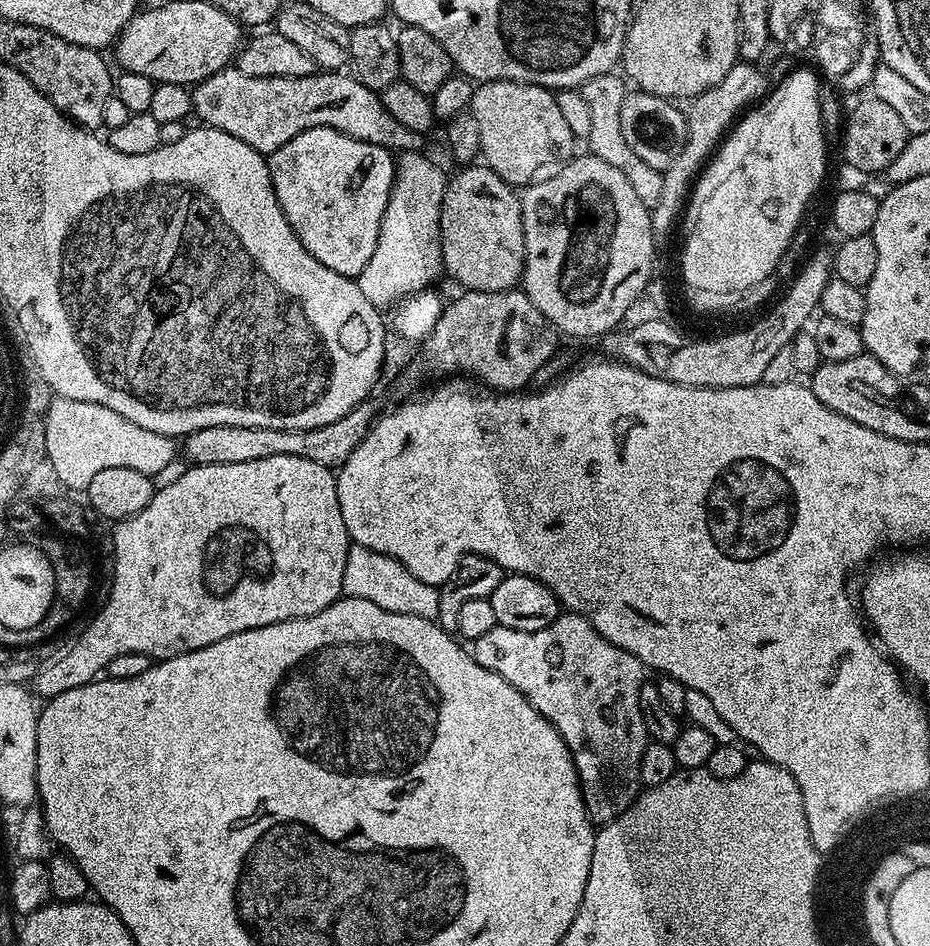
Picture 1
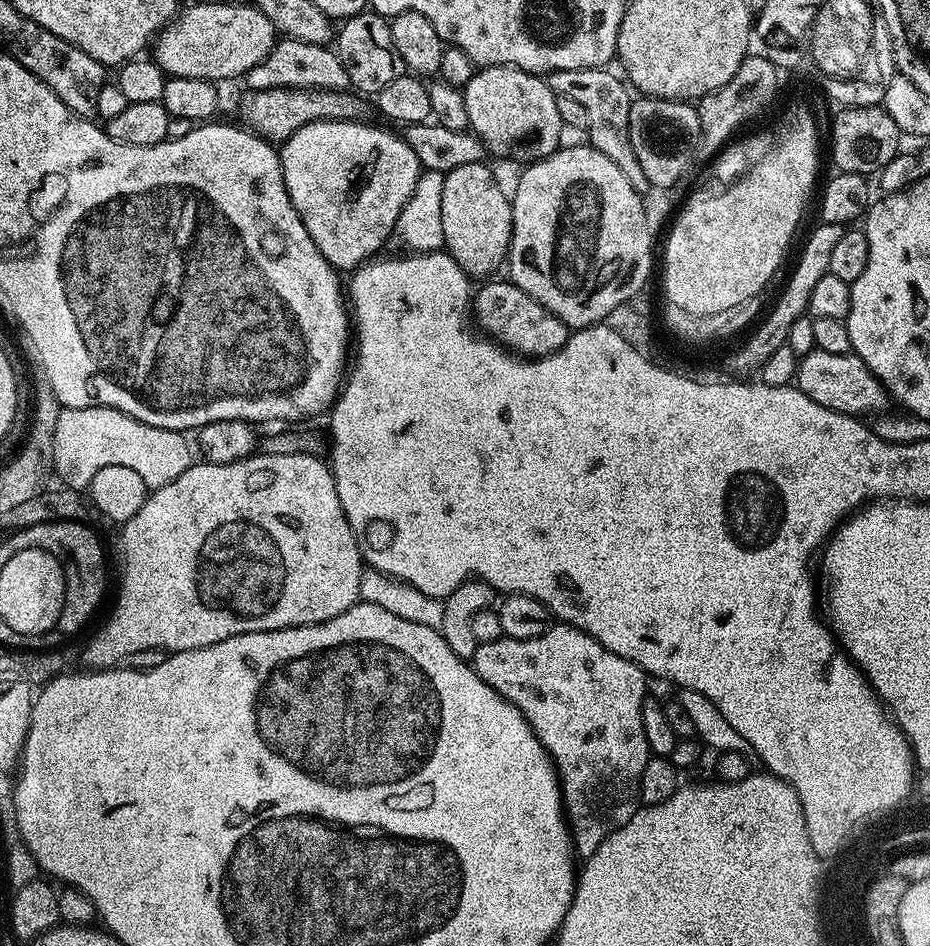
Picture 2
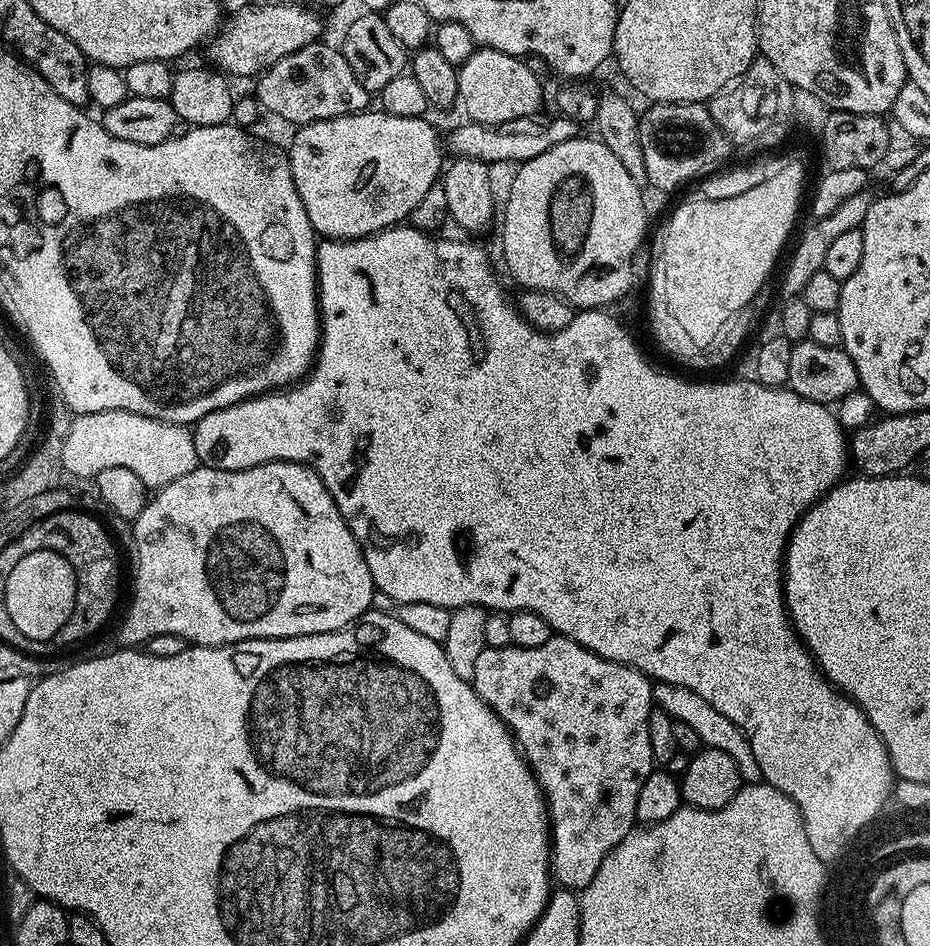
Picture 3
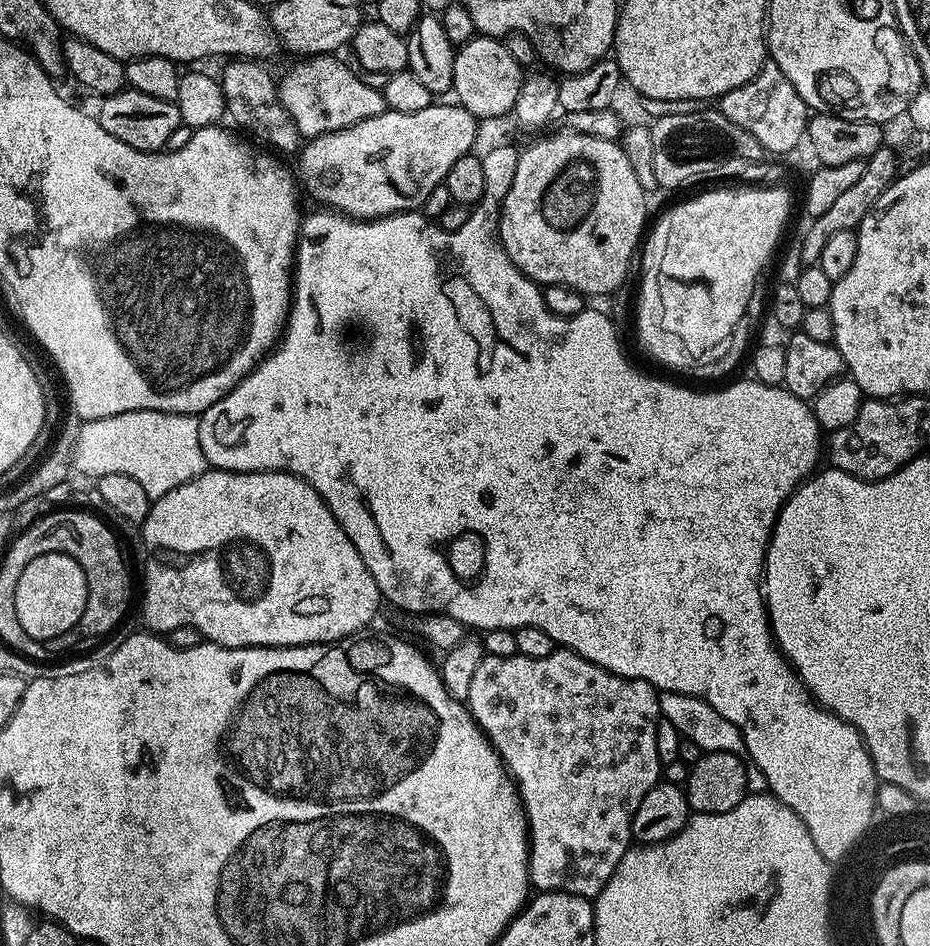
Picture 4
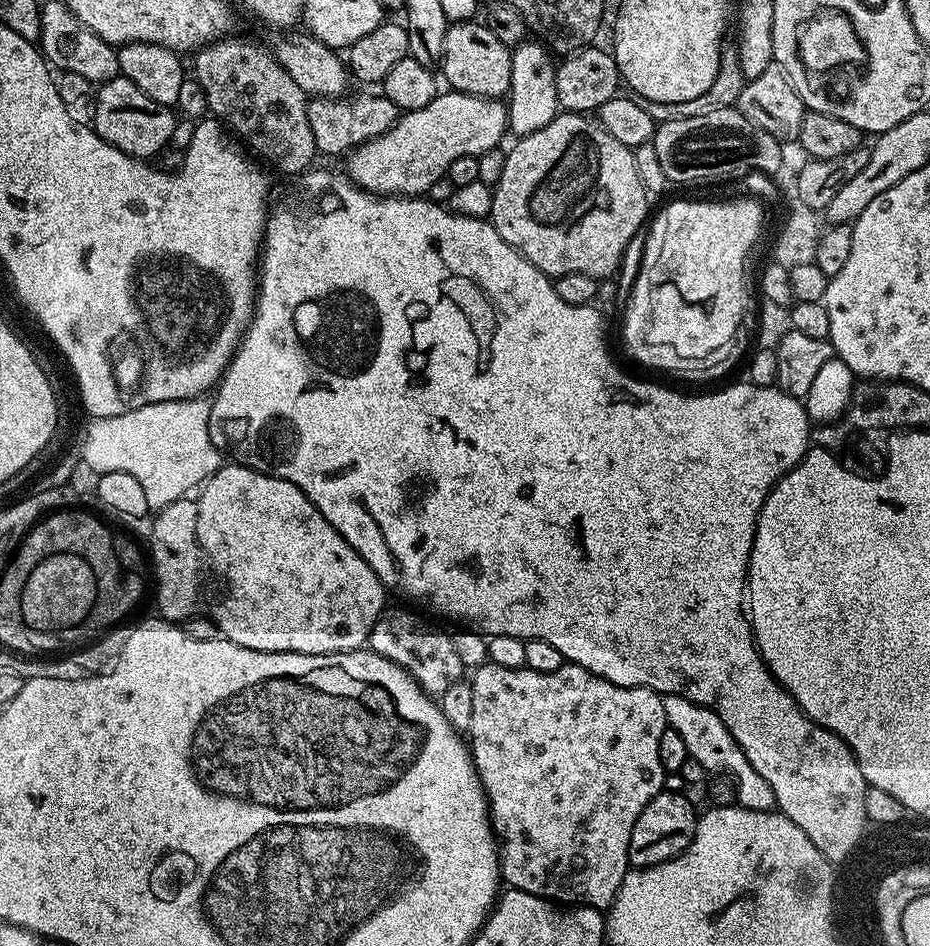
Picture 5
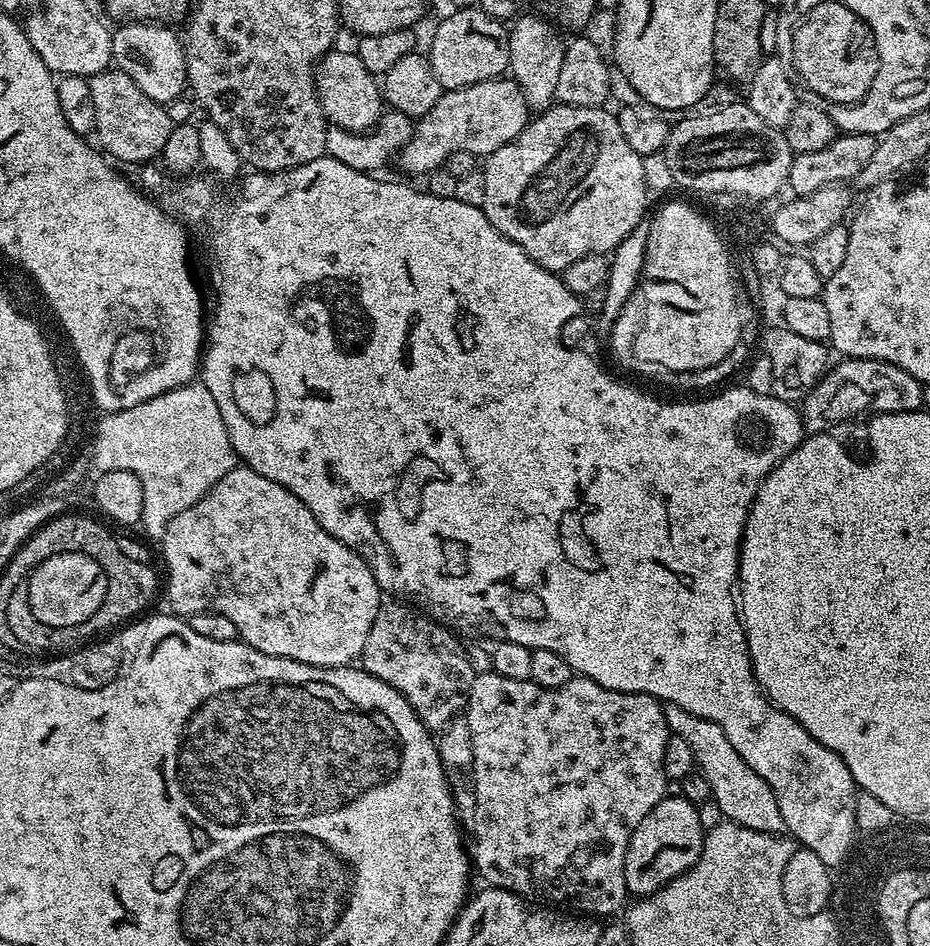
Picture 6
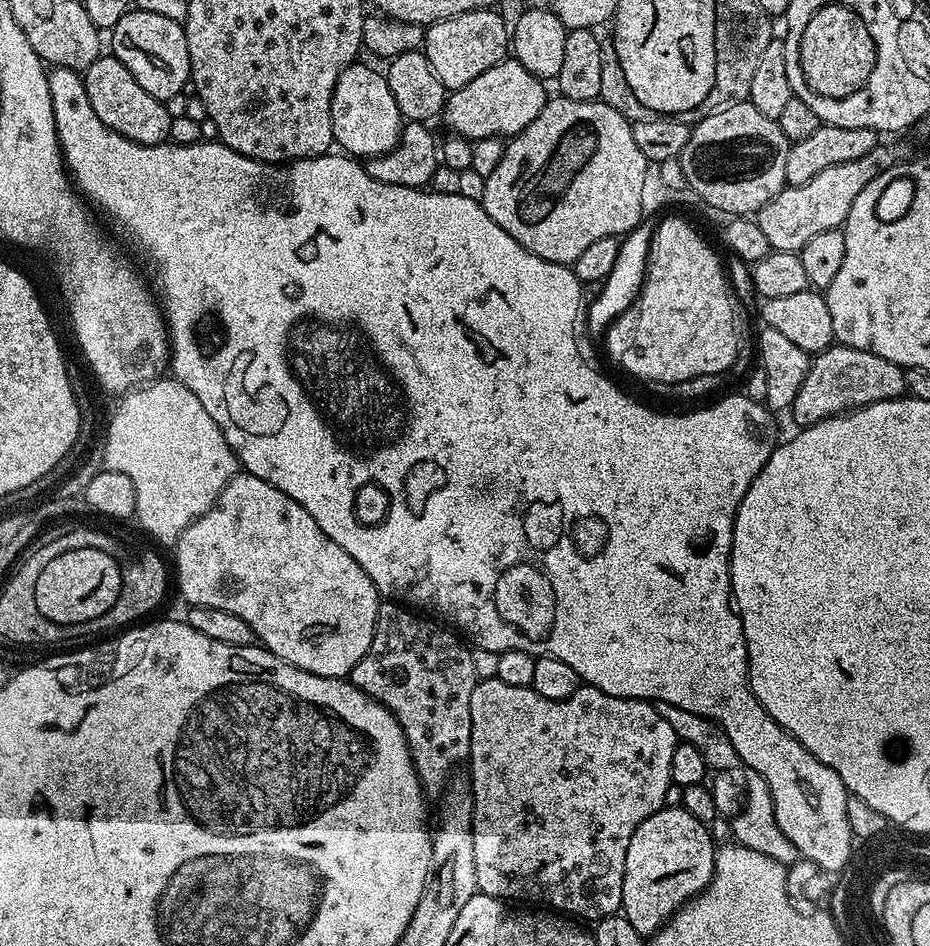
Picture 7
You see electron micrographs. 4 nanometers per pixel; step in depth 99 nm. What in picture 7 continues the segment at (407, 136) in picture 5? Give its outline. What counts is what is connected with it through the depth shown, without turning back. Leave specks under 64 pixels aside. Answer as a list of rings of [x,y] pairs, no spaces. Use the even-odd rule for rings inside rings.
[[[506,58],[498,66],[490,66],[486,74],[478,74],[474,82],[455,89],[445,99],[442,120],[448,123],[449,133],[473,142],[492,137],[511,138],[538,118],[546,99],[544,86],[543,79],[526,70],[516,59]]]

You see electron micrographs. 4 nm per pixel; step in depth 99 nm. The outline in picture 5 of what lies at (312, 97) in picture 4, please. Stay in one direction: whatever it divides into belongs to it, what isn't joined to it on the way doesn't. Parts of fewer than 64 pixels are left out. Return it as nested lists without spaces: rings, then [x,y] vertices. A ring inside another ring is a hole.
[[[383,94],[348,99],[318,96],[308,101],[310,128],[314,130],[316,151],[321,157],[340,155],[343,157],[358,145],[386,134],[386,130],[394,127],[402,115],[400,109],[394,106],[394,102],[390,102],[390,98],[386,98]]]

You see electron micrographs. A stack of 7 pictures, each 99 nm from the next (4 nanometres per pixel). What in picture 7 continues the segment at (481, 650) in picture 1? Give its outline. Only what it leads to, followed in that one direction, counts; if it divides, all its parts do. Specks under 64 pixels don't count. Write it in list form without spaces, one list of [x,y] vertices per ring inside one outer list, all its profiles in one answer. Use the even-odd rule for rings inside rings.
[[[495,678],[477,679],[474,694],[470,694],[470,730],[472,731],[470,779],[474,802],[472,815],[474,874],[479,895],[493,896],[505,902],[519,902],[524,906],[549,904],[552,907],[549,909],[568,918],[579,918],[581,921],[599,922],[605,916],[617,915],[621,911],[626,846],[630,846],[630,838],[634,838],[634,830],[638,830],[638,826],[642,826],[642,822],[646,822],[650,814],[664,807],[666,788],[672,784],[670,761],[674,759],[674,750],[678,741],[674,730],[670,727],[670,722],[666,722],[666,718],[658,714],[656,704],[639,698],[627,700],[621,696],[606,694],[591,686],[581,686],[578,690],[574,690],[574,694],[570,694],[570,698],[555,700],[542,698],[542,694],[535,692],[532,687],[509,686],[506,682]]]

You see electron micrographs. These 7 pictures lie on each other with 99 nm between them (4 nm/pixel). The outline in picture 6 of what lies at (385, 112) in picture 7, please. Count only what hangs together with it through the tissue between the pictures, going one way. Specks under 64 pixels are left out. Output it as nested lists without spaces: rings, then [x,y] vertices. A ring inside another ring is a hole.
[[[355,51],[327,52],[317,64],[315,73],[316,93],[324,111],[324,119],[329,125],[344,128],[348,132],[366,132],[379,124],[386,108],[382,88],[377,77],[366,70],[366,66],[362,66],[362,58],[358,58]]]

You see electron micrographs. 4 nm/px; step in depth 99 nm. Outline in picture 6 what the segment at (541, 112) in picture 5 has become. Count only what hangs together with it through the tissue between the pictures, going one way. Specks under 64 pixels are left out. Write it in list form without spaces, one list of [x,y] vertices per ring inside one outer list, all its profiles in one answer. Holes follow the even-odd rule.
[[[530,14],[519,15],[509,29],[509,73],[522,90],[529,109],[539,114],[553,107],[555,103],[565,41],[560,38],[561,33],[547,19],[538,14]]]

